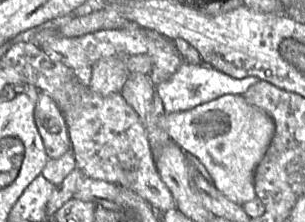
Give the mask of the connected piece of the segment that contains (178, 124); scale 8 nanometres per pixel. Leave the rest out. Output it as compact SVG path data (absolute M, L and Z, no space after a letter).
M227 94L191 110L164 113L160 126L182 150L197 157L211 175L214 186L228 199L242 206L257 197L254 173L274 136L275 123L263 110L250 105L243 95Z

